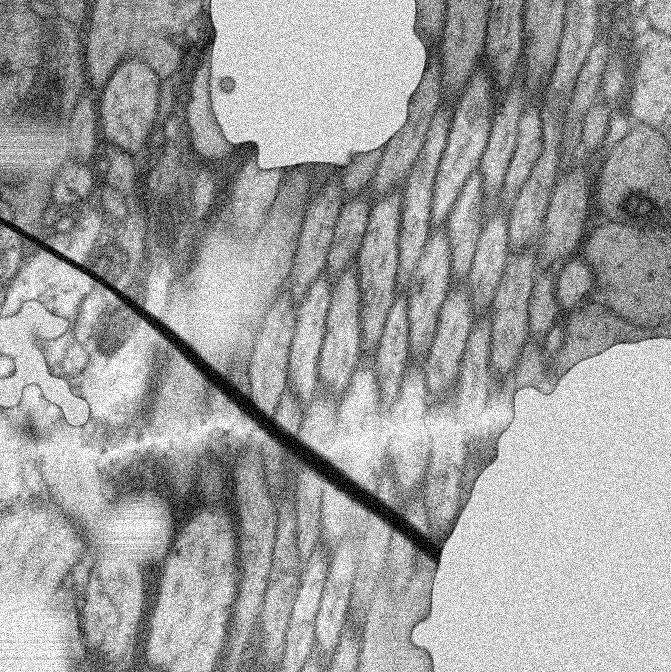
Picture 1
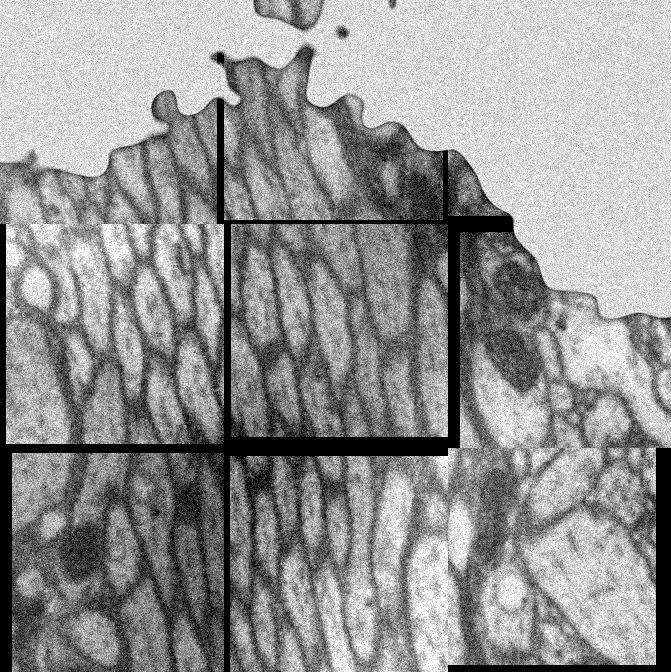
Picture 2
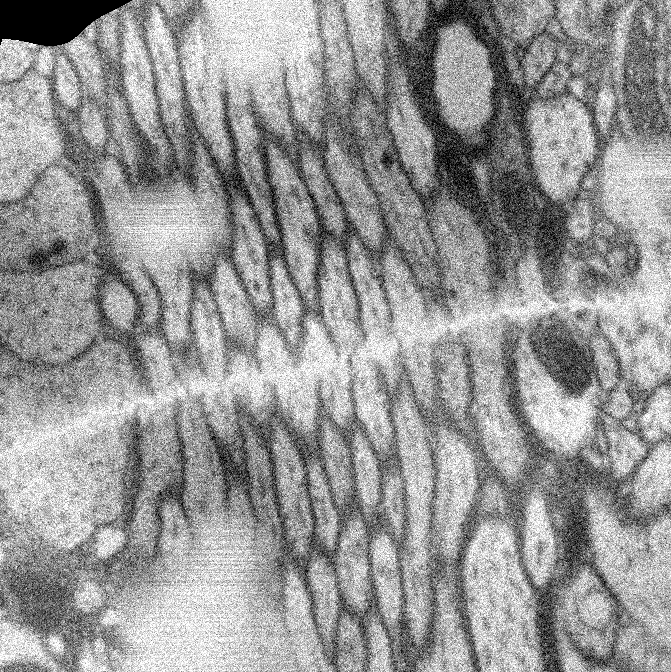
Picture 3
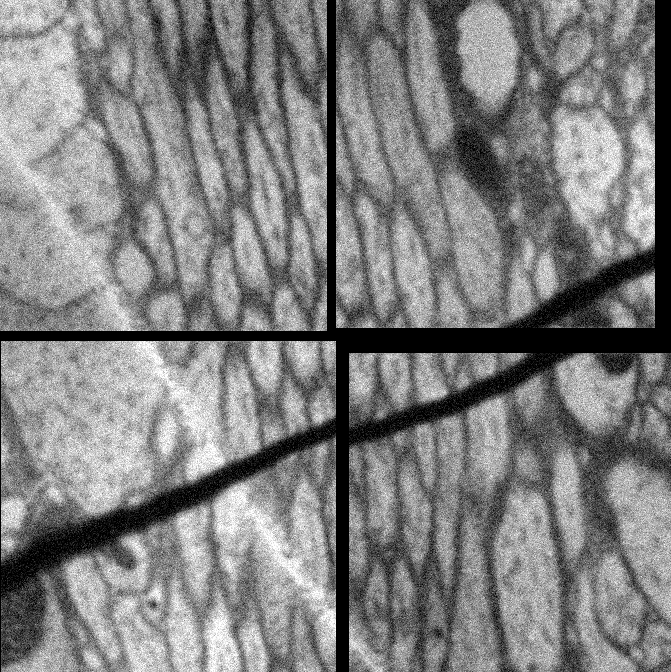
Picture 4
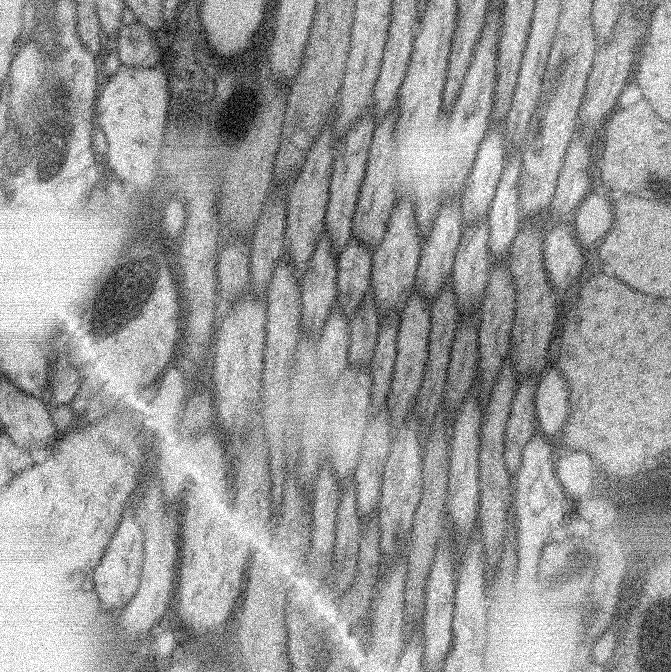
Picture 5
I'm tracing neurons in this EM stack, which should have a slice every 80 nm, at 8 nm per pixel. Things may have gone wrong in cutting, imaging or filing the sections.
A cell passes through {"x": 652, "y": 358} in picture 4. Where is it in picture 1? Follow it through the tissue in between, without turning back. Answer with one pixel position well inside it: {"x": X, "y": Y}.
{"x": 95, "y": 303}

